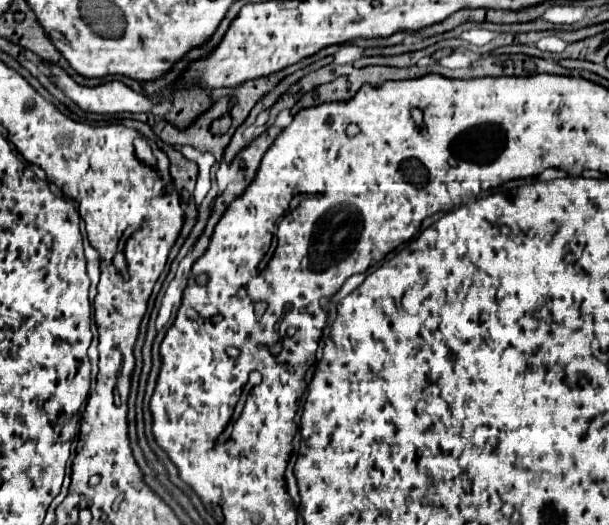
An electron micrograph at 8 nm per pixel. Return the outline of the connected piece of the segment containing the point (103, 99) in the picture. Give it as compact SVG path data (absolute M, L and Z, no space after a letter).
M49 66L55 84L85 112L95 114L115 114L115 112L149 112L153 108L153 100L133 92L123 82L107 82L97 88L85 88L73 82L59 66Z

